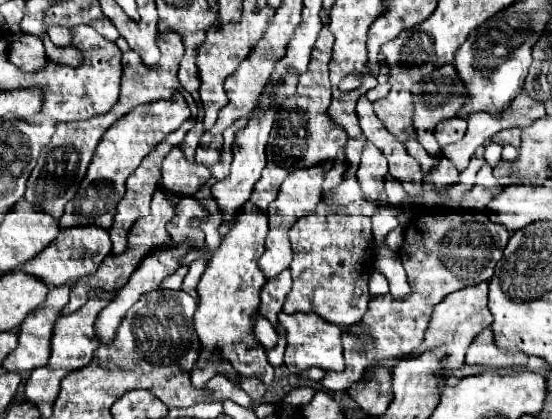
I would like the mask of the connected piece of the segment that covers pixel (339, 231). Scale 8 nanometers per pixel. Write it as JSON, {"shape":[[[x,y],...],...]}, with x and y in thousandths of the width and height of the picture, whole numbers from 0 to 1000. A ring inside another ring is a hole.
{"shape":[[[600,513],[596,527],[538,527],[524,551],[531,594],[527,661],[531,690],[516,714],[516,747],[574,747],[589,766],[636,780],[665,742],[672,714],[665,671],[676,647],[672,523],[658,513]]]}

